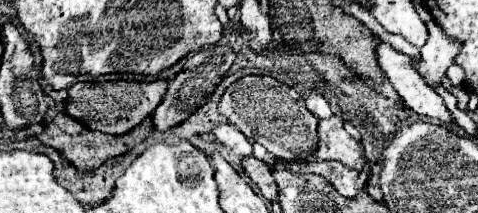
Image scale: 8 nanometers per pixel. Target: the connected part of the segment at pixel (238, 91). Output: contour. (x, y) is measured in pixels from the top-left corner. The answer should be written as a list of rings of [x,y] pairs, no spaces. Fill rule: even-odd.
[[[248,74],[230,84],[220,98],[220,112],[246,134],[250,142],[262,144],[270,154],[282,160],[306,160],[318,146],[318,118],[306,108],[304,98],[272,76]]]

